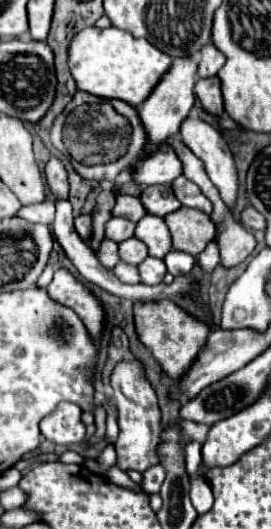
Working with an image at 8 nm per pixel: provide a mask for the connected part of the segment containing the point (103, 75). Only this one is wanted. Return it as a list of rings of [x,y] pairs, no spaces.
[[[84,28],[80,30],[68,46],[68,70],[76,82],[78,90],[90,92],[100,98],[118,98],[132,106],[140,106],[160,76],[170,68],[172,58],[158,48],[154,48],[144,38],[134,38],[120,28]]]

